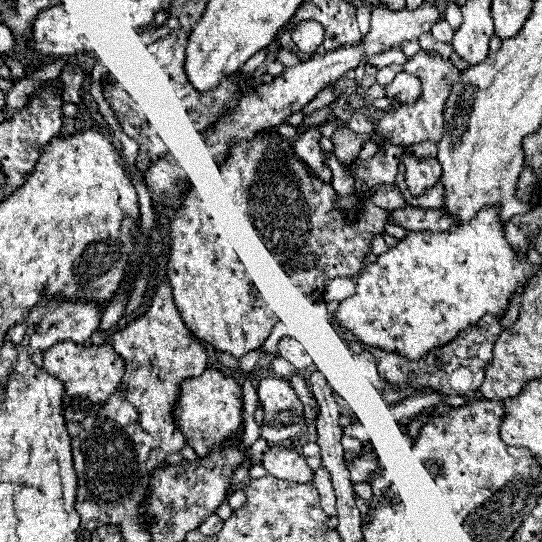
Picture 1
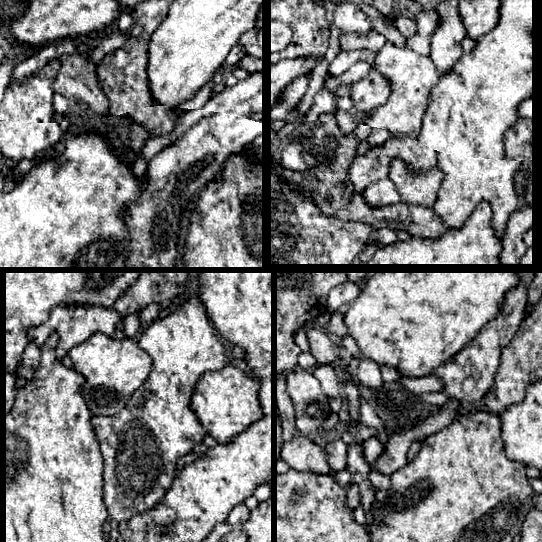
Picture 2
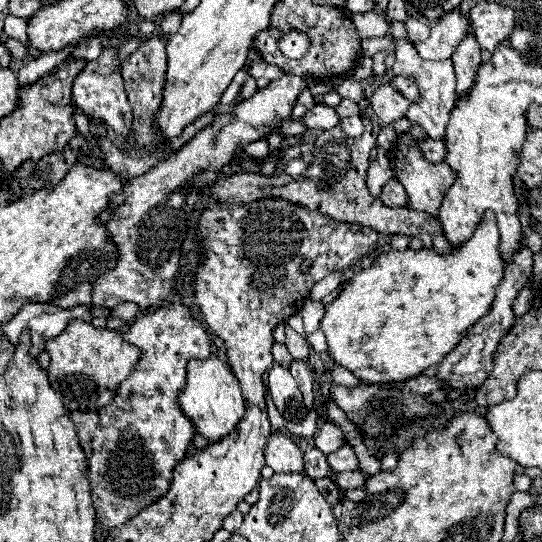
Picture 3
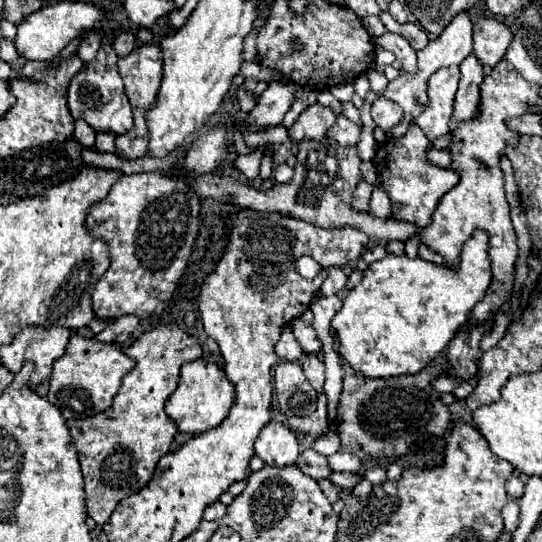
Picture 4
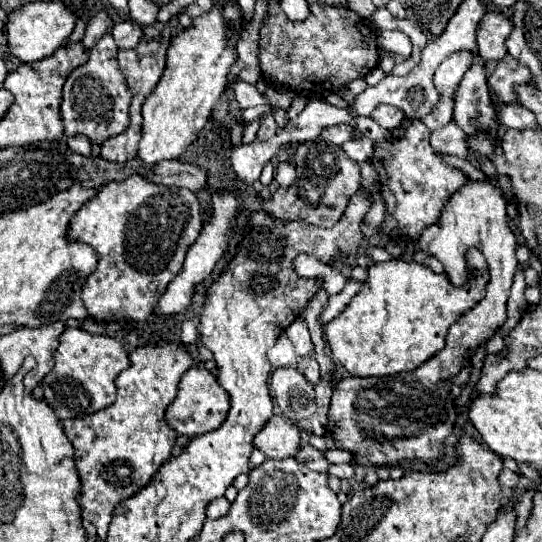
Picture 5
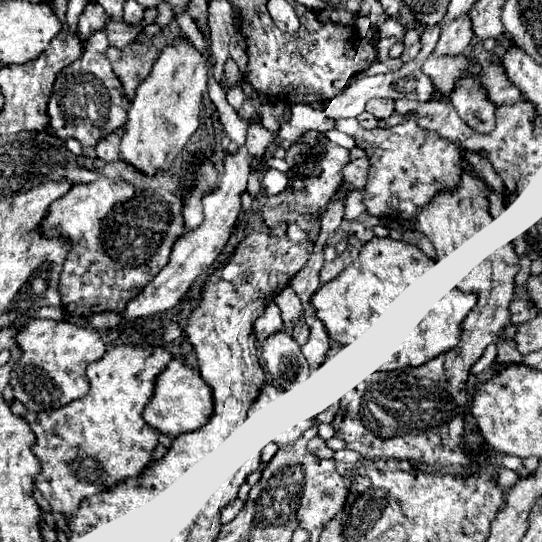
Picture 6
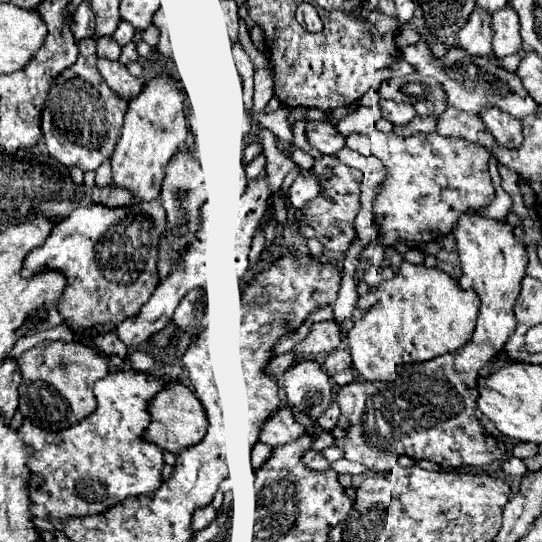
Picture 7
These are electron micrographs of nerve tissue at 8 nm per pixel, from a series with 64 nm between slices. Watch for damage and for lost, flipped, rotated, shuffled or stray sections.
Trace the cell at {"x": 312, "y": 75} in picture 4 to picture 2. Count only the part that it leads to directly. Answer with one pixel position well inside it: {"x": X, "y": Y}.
{"x": 311, "y": 34}

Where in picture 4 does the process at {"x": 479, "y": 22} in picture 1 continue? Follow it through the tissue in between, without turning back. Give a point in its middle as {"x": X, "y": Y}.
{"x": 467, "y": 100}

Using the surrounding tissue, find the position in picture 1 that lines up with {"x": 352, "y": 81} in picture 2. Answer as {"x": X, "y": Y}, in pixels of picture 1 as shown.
{"x": 382, "y": 82}

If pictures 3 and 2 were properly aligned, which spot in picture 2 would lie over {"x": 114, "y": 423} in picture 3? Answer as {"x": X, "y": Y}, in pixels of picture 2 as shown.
{"x": 126, "y": 426}

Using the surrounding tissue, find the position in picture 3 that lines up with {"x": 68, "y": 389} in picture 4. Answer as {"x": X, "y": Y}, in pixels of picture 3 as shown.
{"x": 64, "y": 374}

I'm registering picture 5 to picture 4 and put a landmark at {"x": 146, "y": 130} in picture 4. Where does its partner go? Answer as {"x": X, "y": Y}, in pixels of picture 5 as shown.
{"x": 145, "y": 127}

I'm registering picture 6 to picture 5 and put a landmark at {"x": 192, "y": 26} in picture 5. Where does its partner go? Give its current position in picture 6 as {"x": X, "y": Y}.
{"x": 184, "y": 20}

